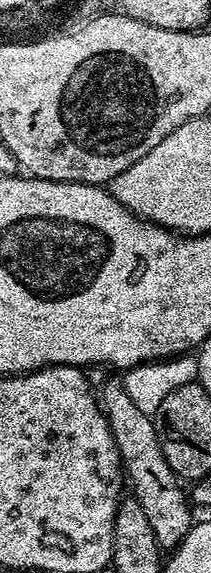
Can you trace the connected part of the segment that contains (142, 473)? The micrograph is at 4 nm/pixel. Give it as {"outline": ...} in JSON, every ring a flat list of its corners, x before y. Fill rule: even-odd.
{"outline":[[117,379,102,387,98,400,103,415,107,418,110,431,113,433,126,478,130,486,131,483,133,485,134,498,144,510,149,525,153,527,153,533,157,537,160,548,165,551,174,550,191,531,193,509,186,490,183,491,181,487,183,485,178,475,165,461,163,444,159,439,154,418,148,412,141,410,139,403,129,397,128,391]]}

